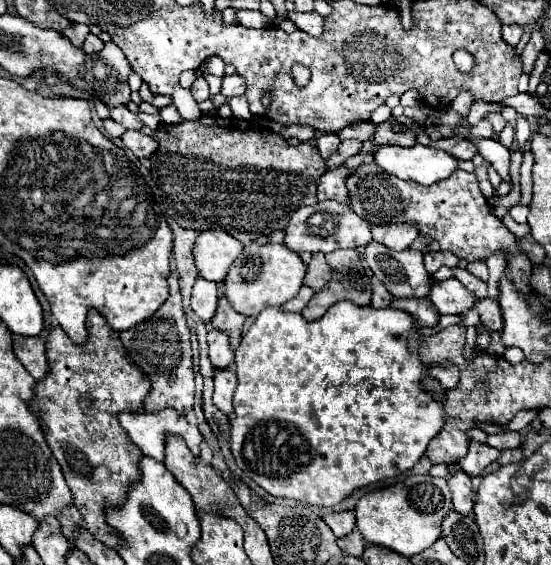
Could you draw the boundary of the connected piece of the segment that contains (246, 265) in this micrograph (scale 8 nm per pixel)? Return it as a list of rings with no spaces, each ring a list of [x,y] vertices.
[[[248,244],[230,266],[224,280],[224,296],[232,308],[244,316],[258,316],[268,306],[286,304],[300,288],[306,274],[306,264],[284,244]]]

